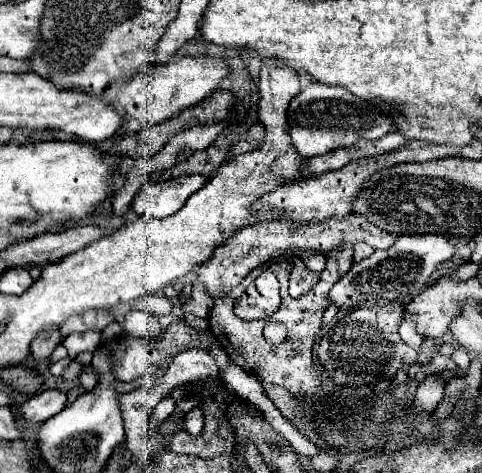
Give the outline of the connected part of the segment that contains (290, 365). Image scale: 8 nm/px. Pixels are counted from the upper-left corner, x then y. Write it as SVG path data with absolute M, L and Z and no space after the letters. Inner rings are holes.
M340 245L340 247L324 253L326 259L328 259L328 263L326 263L326 269L320 275L320 283L312 291L304 293L300 299L292 299L288 295L288 271L276 271L278 279L280 279L280 285L282 285L282 291L280 291L282 305L268 319L244 321L244 319L236 317L236 313L234 313L234 301L236 301L236 297L242 293L242 289L246 285L246 283L240 283L224 299L222 297L214 299L214 307L212 307L210 317L208 317L208 327L210 327L212 335L224 347L224 351L228 353L228 357L236 365L240 365L248 375L254 375L258 381L280 385L280 387L288 389L292 395L300 395L300 397L318 397L318 395L322 395L322 387L324 387L322 385L322 371L312 361L312 347L314 347L316 335L320 333L320 327L322 327L322 313L330 305L328 291L352 267L352 263L354 263L352 261L352 253L354 253L352 245ZM272 321L282 323L286 327L286 331L288 331L286 339L280 345L268 343L264 339L264 335L262 335L264 325L272 323Z

